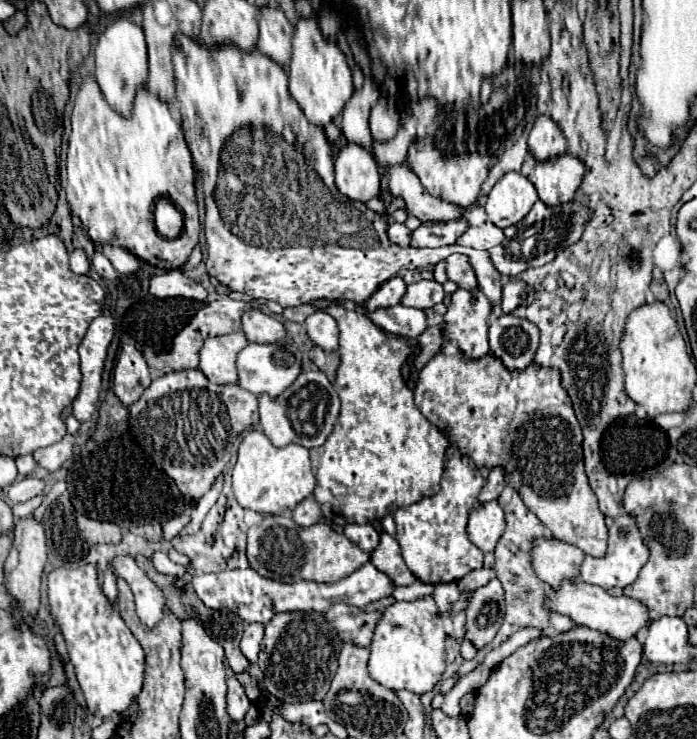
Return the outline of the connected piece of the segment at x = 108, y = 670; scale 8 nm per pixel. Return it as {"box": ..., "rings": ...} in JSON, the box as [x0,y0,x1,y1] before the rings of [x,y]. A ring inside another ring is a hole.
{"box":[48,563,146,719],"rings":[[[90,563],[78,569],[54,569],[48,575],[48,605],[56,629],[66,639],[68,655],[90,713],[104,719],[128,709],[144,683],[146,653],[126,627],[114,603],[104,595],[96,565]]]}

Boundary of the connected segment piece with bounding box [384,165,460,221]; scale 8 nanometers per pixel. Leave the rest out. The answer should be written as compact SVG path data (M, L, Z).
M390 165L384 171L384 179L394 197L404 199L408 213L420 221L452 221L460 217L460 207L432 197L406 165Z

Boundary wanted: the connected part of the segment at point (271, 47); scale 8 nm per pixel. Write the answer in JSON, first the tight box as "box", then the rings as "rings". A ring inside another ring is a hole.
{"box":[258,9,292,69],"rings":[[[260,9],[260,39],[258,49],[274,59],[282,69],[288,69],[290,63],[290,39],[292,39],[292,23],[286,19],[282,9]]]}

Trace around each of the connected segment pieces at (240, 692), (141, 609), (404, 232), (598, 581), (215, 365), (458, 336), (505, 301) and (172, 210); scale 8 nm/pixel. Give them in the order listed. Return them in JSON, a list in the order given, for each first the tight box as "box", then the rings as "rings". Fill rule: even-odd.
[{"box":[228,677,250,721],"rings":[[[236,677],[228,679],[228,715],[232,717],[232,721],[242,721],[248,707],[250,707],[250,699],[244,693],[244,687],[240,685],[240,681]]]},{"box":[112,557,166,629],"rings":[[[116,557],[112,565],[116,567],[118,577],[126,579],[130,585],[136,601],[136,613],[142,625],[146,629],[152,629],[160,621],[162,609],[166,605],[162,591],[146,577],[146,573],[136,565],[132,557]]]},{"box":[388,223,412,245],"rings":[[[390,223],[388,225],[388,237],[396,245],[410,245],[412,231],[404,223]]]},{"box":[580,513,650,589],"rings":[[[622,513],[614,519],[614,525],[610,527],[610,537],[608,537],[608,551],[604,557],[592,557],[592,555],[586,555],[584,561],[582,561],[582,567],[580,567],[580,579],[584,583],[592,583],[592,585],[598,585],[602,589],[612,589],[612,587],[626,587],[626,585],[632,585],[640,573],[640,569],[646,565],[650,557],[650,549],[648,545],[644,545],[642,541],[642,533],[636,525],[636,517],[630,515],[630,513]],[[620,529],[628,529],[628,535],[626,537],[620,537],[618,531]]]},{"box":[200,331,248,385],"rings":[[[242,331],[228,333],[228,335],[216,335],[206,337],[204,345],[200,349],[200,371],[218,385],[236,383],[236,355],[238,351],[248,345],[248,339]]]},{"box":[444,289,490,357],"rings":[[[458,289],[444,315],[446,343],[456,343],[466,357],[482,357],[488,353],[488,323],[490,303],[482,291]]]},{"box":[500,277,536,313],"rings":[[[512,277],[512,279],[504,285],[500,307],[502,307],[504,313],[512,313],[512,311],[514,311],[516,307],[520,307],[520,305],[526,307],[526,305],[534,303],[534,299],[536,299],[534,287],[530,287],[530,285],[524,283],[522,279]]]},{"box":[154,197,184,239],"rings":[[[160,197],[156,201],[154,221],[156,221],[158,233],[166,239],[176,239],[182,231],[182,225],[184,225],[182,223],[182,213],[178,211],[178,207],[168,197]]]}]

